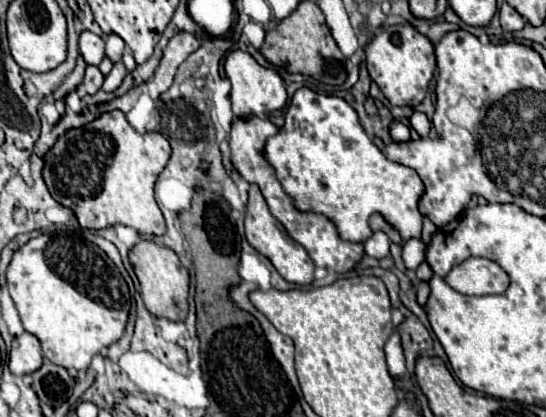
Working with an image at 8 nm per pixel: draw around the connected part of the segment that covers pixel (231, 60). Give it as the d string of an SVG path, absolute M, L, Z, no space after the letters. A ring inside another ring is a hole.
M244 50L228 52L228 56L224 60L224 70L226 70L226 76L232 84L230 98L232 98L234 116L244 118L248 114L266 114L266 112L280 110L286 104L288 94L286 94L280 74L274 68L260 66L248 52L244 52Z

